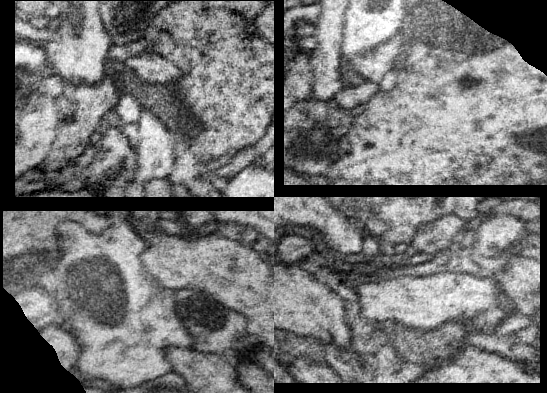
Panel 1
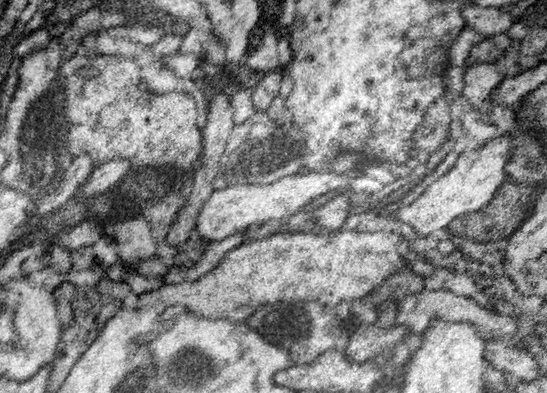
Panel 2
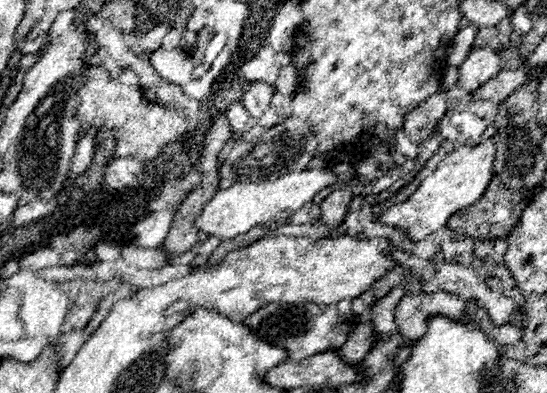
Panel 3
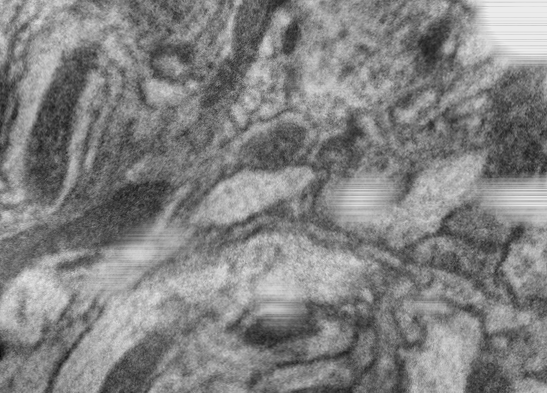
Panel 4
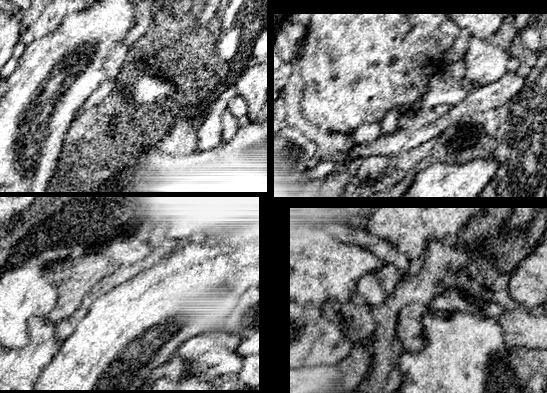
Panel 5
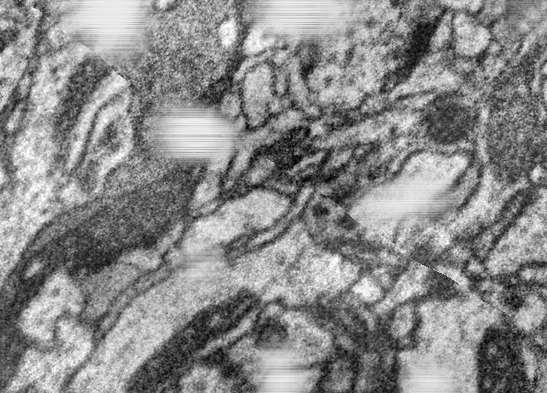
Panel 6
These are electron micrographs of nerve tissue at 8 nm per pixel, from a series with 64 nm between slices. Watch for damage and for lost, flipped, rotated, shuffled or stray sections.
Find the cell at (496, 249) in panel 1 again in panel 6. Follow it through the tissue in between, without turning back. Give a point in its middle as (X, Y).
(469, 39)

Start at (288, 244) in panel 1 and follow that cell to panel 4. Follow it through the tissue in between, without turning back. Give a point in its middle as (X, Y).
(326, 197)

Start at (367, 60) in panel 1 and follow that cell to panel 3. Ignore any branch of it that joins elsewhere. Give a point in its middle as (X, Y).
(263, 68)

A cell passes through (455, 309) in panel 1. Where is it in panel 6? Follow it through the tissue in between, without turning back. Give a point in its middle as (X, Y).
(425, 176)

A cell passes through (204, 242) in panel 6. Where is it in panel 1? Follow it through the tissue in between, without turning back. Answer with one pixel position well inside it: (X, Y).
(279, 205)

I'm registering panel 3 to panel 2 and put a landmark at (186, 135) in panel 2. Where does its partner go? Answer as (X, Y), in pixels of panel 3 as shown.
(185, 138)

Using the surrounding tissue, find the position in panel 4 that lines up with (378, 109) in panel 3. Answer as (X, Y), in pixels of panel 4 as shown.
(366, 106)

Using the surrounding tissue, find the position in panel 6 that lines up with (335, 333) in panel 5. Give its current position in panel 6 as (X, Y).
(332, 334)

